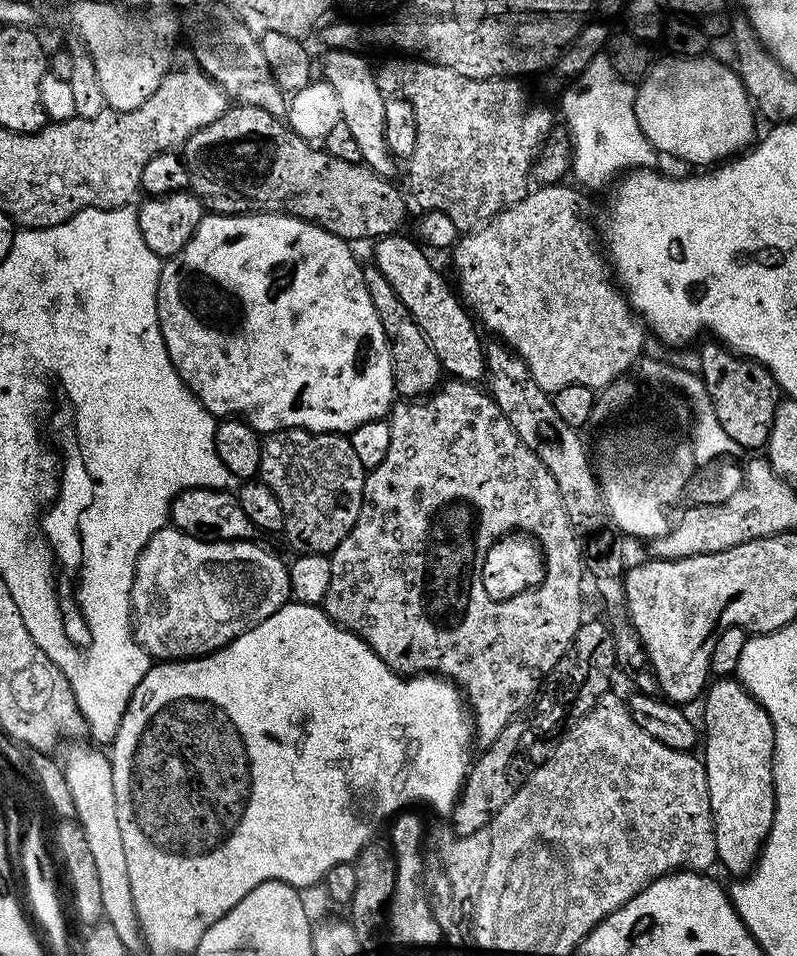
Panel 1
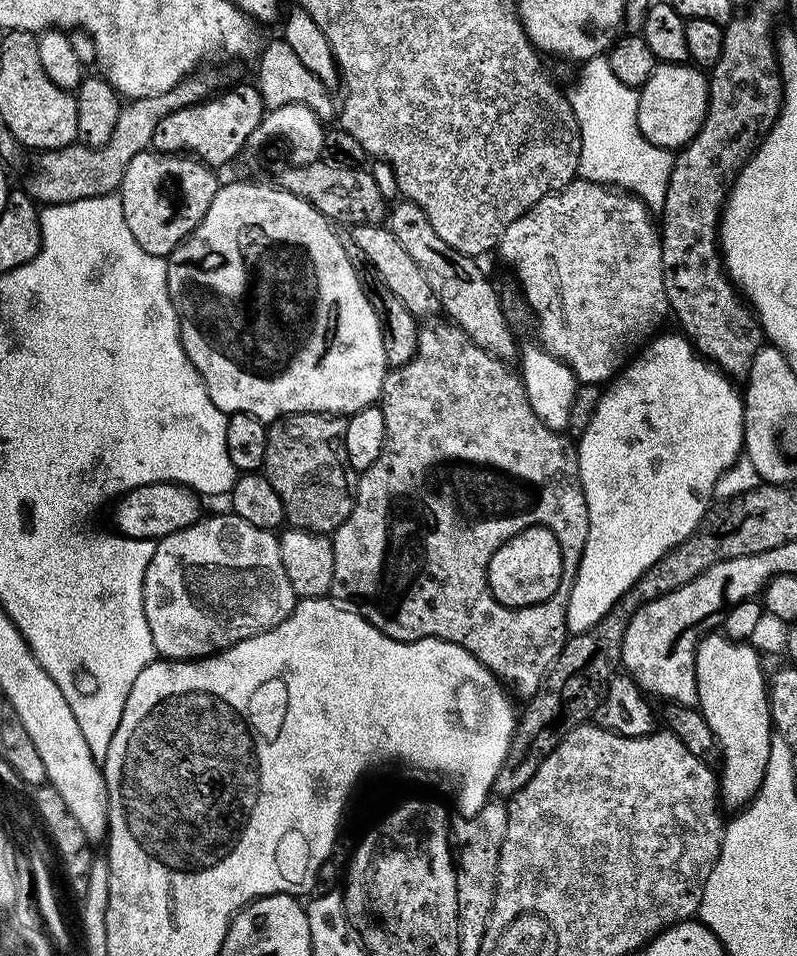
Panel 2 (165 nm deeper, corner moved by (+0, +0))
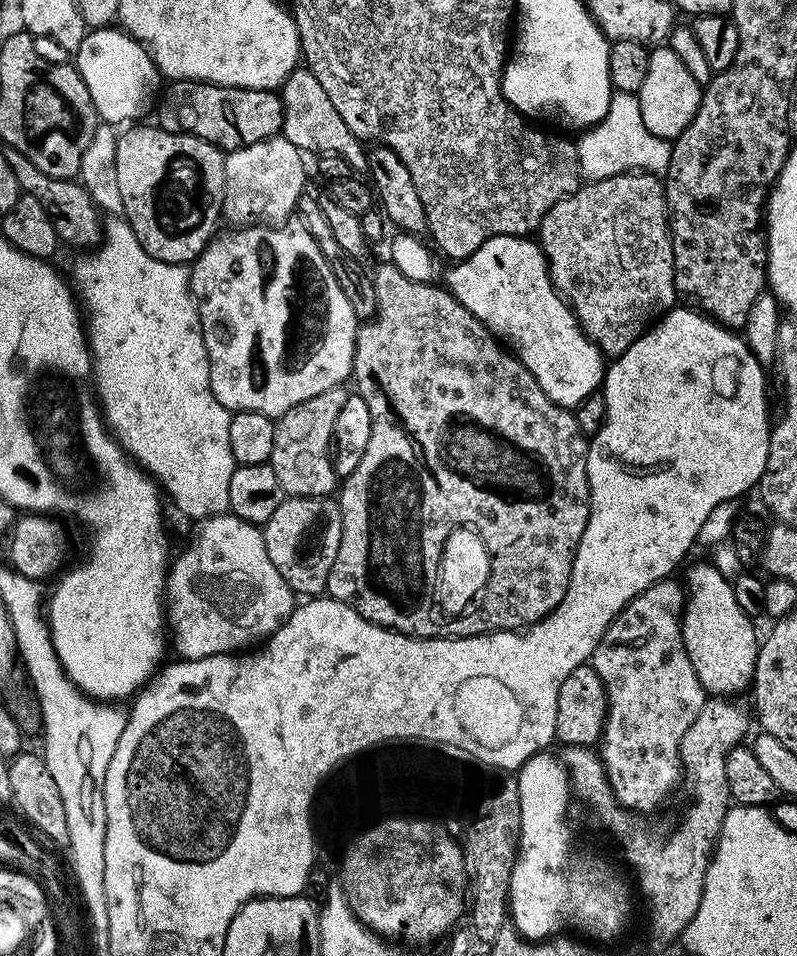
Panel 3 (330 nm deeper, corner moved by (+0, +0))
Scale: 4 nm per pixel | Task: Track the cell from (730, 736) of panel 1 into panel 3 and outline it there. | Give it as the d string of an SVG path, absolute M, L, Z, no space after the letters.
M712 564L687 565L688 580L687 587L690 591L686 596L684 615L680 618L680 629L682 630L682 642L686 646L686 654L694 666L694 674L698 674L698 682L705 690L716 698L732 698L749 687L752 675L756 669L756 653L758 651L758 636L756 640L756 628L753 617L743 612L734 598L732 589L733 581L723 576Z

